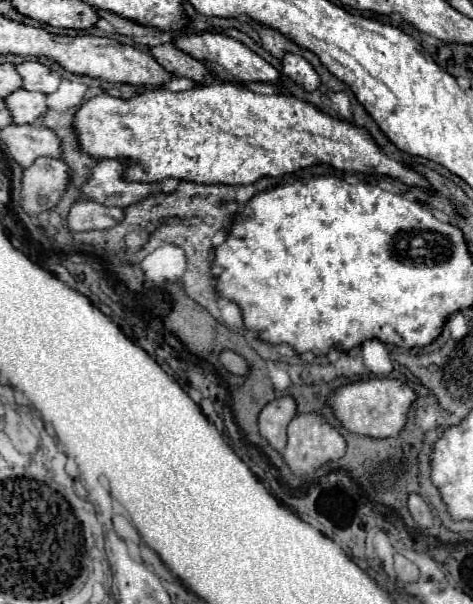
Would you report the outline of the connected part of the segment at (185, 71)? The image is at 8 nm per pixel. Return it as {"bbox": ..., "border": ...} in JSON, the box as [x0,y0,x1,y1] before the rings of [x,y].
{"bbox":[149,42,207,84],"border":[[[173,42],[153,46],[153,48],[149,48],[149,52],[167,72],[171,72],[179,78],[189,78],[199,84],[203,80],[203,76],[207,74],[207,66],[203,62],[199,62],[193,56],[189,56],[187,52],[175,48]]]}

